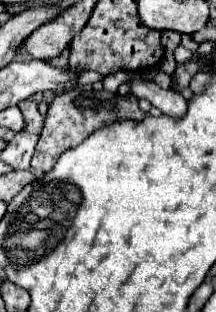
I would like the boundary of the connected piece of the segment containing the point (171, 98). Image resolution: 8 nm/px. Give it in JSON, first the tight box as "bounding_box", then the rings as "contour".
{"bounding_box":[128,72,186,116],"contour":[[[138,72],[128,80],[130,94],[136,98],[148,100],[152,106],[156,106],[162,114],[168,116],[184,116],[186,112],[186,100],[176,90],[162,90],[158,84],[144,80]]]}

